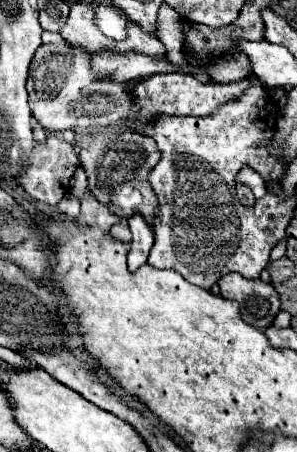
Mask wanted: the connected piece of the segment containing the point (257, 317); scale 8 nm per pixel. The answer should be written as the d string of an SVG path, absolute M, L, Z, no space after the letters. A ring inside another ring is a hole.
M227 273L219 279L219 287L225 299L235 299L241 305L243 319L257 329L269 327L279 313L277 291L261 279L245 279L239 273Z

